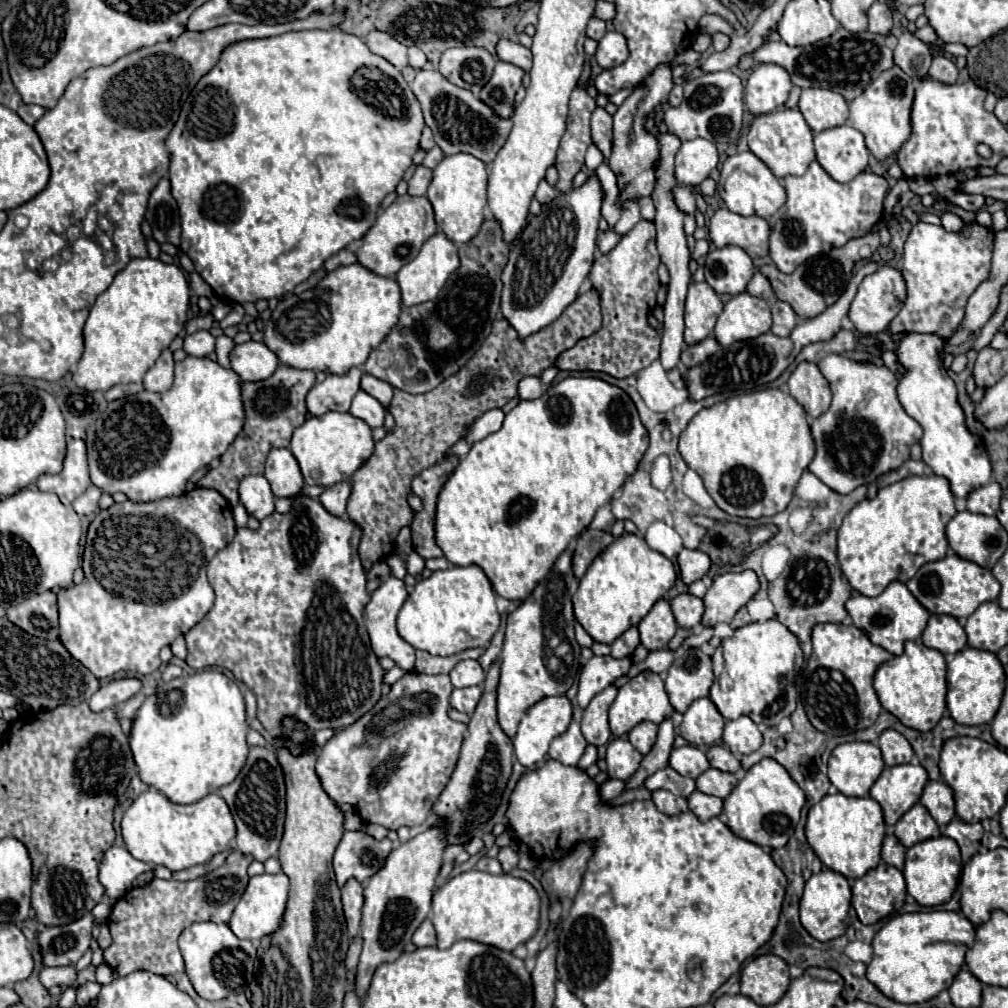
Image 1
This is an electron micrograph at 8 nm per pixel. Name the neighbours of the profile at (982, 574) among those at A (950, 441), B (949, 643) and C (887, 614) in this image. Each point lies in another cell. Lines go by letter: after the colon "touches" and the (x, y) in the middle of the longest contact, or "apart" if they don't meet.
A: apart
B: touches (949, 615)
C: touches (917, 599)

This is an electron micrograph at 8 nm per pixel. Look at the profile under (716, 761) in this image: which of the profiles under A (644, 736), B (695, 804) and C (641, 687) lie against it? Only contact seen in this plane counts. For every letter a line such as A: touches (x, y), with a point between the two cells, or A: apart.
A: apart
B: apart
C: apart

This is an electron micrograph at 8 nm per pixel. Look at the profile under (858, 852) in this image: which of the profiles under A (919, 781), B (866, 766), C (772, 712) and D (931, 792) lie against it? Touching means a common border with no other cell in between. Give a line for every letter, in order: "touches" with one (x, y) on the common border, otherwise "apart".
A: touches (881, 808)
B: touches (851, 795)
C: apart
D: apart

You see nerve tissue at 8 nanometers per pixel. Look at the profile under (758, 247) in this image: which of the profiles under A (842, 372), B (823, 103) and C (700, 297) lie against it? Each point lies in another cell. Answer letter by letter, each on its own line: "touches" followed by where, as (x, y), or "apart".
A: apart
B: apart
C: apart

